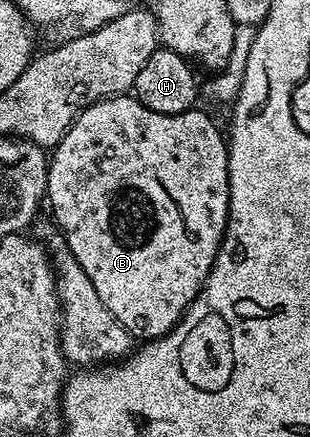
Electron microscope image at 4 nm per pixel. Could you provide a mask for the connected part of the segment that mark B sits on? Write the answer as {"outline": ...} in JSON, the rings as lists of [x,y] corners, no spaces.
{"outline":[[[134,94],[115,95],[111,99],[102,99],[93,105],[89,105],[82,113],[75,118],[73,125],[65,133],[65,137],[61,137],[61,141],[50,152],[49,162],[47,164],[47,194],[46,202],[51,202],[51,211],[55,214],[54,222],[57,224],[58,230],[63,232],[63,240],[67,242],[67,247],[73,253],[73,257],[77,257],[77,261],[81,265],[81,269],[85,269],[85,273],[89,276],[89,281],[93,281],[93,289],[97,289],[97,297],[101,297],[101,301],[105,301],[105,309],[109,309],[109,313],[113,313],[113,317],[117,317],[117,321],[121,321],[121,325],[125,325],[125,329],[131,332],[132,336],[139,341],[150,341],[159,339],[162,335],[168,335],[183,318],[187,307],[199,295],[200,289],[203,288],[203,282],[209,277],[213,261],[219,252],[219,246],[223,240],[223,234],[227,228],[227,214],[229,213],[229,161],[227,160],[227,139],[219,132],[219,127],[200,109],[192,109],[181,113],[180,115],[170,115],[169,113],[153,113],[153,109],[149,109],[135,98]]]}

